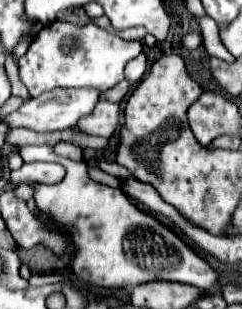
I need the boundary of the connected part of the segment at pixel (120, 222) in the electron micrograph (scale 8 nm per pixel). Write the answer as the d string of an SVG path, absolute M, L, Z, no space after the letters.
M22 146L18 150L24 163L56 162L66 168L62 182L36 186L36 204L54 224L62 224L72 234L76 256L74 274L94 286L130 290L150 280L170 280L192 284L202 290L214 288L224 276L214 272L192 248L188 248L172 230L164 228L154 216L138 210L122 190L94 182L84 162L58 156L52 146Z

